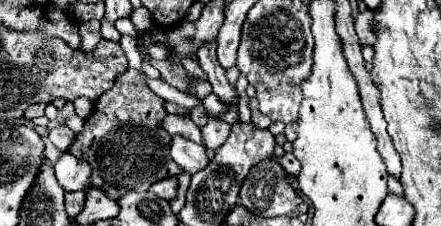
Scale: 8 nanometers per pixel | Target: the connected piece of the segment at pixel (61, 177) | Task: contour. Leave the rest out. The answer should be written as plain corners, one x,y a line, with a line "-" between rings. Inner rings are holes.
63,152
55,164
55,176
65,192
77,192
89,188
91,168
85,160
75,158
69,152

